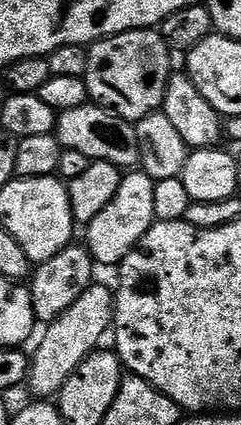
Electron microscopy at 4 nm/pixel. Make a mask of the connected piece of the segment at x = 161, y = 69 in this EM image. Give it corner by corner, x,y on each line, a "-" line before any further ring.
151,28
131,30
118,36
109,36
105,40
98,40
89,48
87,70
83,77
89,91
90,101
100,107
108,108
109,111
125,120
134,122
146,120
152,112
158,111
164,105
165,91
171,75
169,56
171,57
171,49
161,37
160,31

